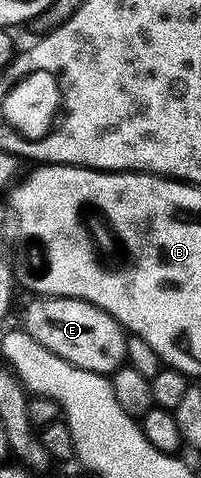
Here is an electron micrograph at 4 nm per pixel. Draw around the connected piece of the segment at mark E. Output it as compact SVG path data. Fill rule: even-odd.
M35 297L34 302L26 306L26 315L21 325L28 336L36 340L36 344L44 344L48 352L60 356L68 364L72 364L83 372L113 376L127 365L126 343L128 334L120 323L108 312L96 308L79 298L43 298Z

